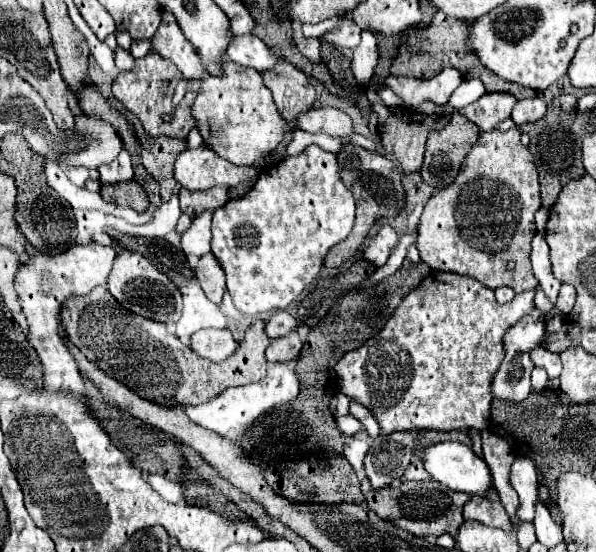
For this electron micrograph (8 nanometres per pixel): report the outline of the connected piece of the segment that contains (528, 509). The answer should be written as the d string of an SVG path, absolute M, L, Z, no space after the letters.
M517 455L511 467L511 485L519 493L519 509L517 517L519 523L533 522L535 516L535 499L537 499L537 469L535 463L527 457Z

